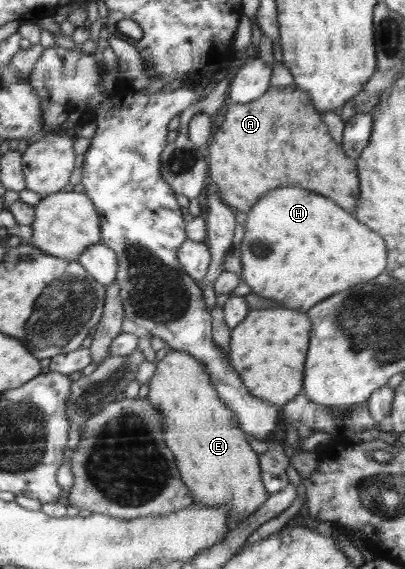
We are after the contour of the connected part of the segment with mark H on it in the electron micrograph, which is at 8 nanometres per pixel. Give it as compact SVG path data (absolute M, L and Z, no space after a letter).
M298 186L270 190L262 202L248 211L244 231L243 240L237 246L241 252L241 280L250 286L253 294L302 312L334 292L380 276L386 266L386 246L378 232L358 222L334 200L310 190L302 190Z

